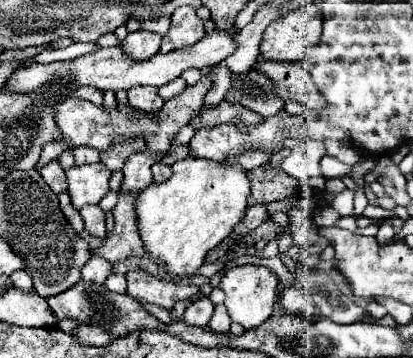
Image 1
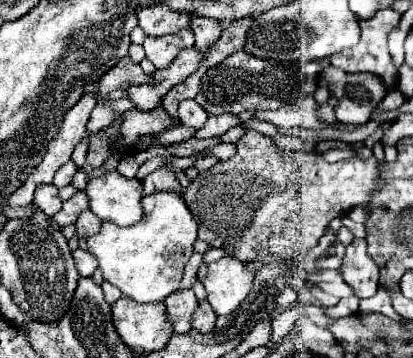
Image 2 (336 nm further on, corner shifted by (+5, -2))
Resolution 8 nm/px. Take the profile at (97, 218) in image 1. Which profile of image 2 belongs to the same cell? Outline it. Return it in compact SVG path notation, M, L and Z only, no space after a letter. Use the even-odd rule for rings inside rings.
M84 210L76 222L76 228L78 228L78 236L80 238L90 238L94 236L102 226L102 220L92 212L92 210Z

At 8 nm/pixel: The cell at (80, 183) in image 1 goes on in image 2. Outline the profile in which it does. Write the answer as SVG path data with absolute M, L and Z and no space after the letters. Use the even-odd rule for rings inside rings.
M106 172L98 178L90 178L84 194L90 200L90 210L100 220L130 226L142 218L142 184L136 178L128 180L118 172Z

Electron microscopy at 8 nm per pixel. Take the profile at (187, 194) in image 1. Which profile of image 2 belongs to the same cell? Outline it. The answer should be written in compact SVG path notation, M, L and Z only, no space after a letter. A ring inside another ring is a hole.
M156 192L142 198L144 216L138 224L132 226L116 226L114 222L104 222L100 232L88 238L88 250L98 258L100 270L104 274L104 280L118 286L124 296L136 300L136 302L158 302L164 300L168 294L180 290L180 280L184 274L184 264L194 254L194 242L198 232L198 222L190 208L186 206L184 198L176 192Z

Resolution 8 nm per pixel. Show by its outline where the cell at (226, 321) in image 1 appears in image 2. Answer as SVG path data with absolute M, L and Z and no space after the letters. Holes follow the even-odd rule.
M202 300L198 310L194 312L194 322L192 326L198 330L198 332L210 332L214 328L214 322L216 322L216 314L210 306L208 300Z

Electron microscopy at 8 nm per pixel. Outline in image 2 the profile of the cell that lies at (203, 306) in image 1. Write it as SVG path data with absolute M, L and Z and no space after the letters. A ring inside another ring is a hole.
M178 290L178 292L170 294L170 298L166 298L164 304L168 310L168 318L174 326L174 332L186 334L192 328L192 316L194 316L194 310L198 308L198 300L196 300L194 292Z

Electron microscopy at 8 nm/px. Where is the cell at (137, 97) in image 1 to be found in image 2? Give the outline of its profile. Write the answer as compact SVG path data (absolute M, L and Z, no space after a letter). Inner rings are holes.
M158 106L150 112L146 110L128 110L124 112L124 124L122 124L122 134L120 134L120 142L126 146L132 146L140 136L148 136L148 134L158 134L162 130L166 130L170 126L170 118L168 114Z

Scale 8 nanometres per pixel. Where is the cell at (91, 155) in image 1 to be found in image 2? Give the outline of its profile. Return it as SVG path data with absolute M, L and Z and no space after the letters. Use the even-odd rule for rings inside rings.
M66 162L66 164L56 172L56 176L54 176L54 186L56 186L56 188L62 188L62 186L70 184L74 172L76 172L74 162Z

